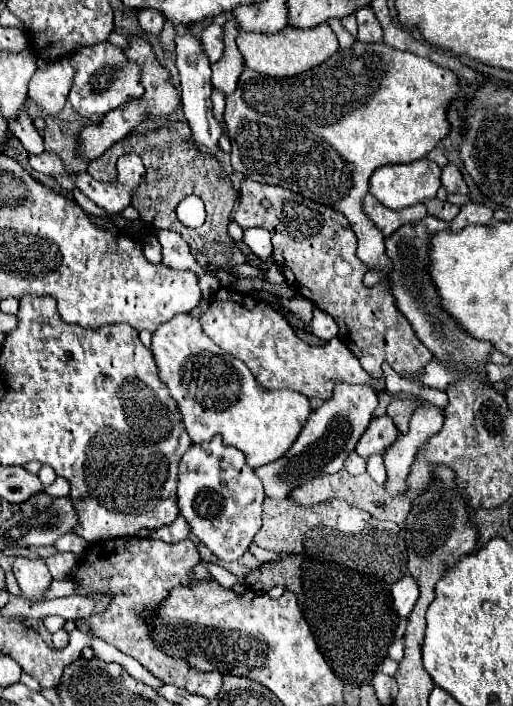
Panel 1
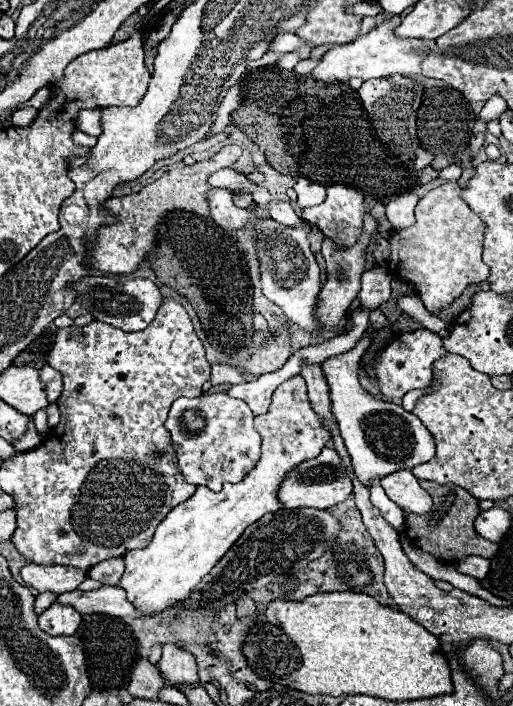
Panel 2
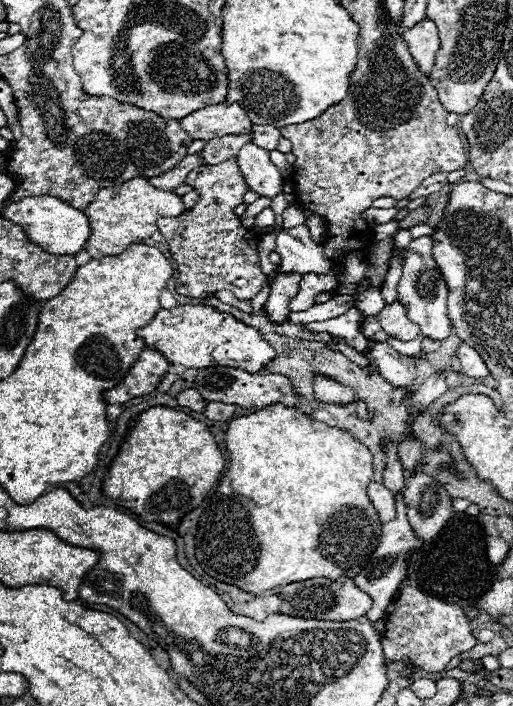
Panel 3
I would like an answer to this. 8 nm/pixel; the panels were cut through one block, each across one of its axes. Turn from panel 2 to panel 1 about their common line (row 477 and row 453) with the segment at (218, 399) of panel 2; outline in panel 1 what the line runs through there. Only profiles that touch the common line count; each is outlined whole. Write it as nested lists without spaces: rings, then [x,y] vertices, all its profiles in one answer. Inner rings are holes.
[[[220,436],[212,442],[192,444],[178,466],[178,506],[180,514],[192,528],[192,534],[206,544],[218,560],[238,560],[262,524],[264,488],[256,478],[254,468],[248,466],[244,454],[236,448],[224,446]]]

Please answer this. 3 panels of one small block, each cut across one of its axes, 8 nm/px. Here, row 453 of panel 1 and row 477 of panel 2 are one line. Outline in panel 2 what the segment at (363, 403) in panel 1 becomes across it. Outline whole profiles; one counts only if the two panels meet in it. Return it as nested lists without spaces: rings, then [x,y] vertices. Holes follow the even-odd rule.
[[[324,448],[320,452],[320,456],[296,466],[296,470],[292,470],[288,474],[288,480],[284,480],[284,484],[280,486],[280,502],[284,504],[284,508],[332,508],[344,500],[348,500],[352,494],[352,480],[348,470],[342,464],[342,458],[338,456],[338,452],[334,448]]]

